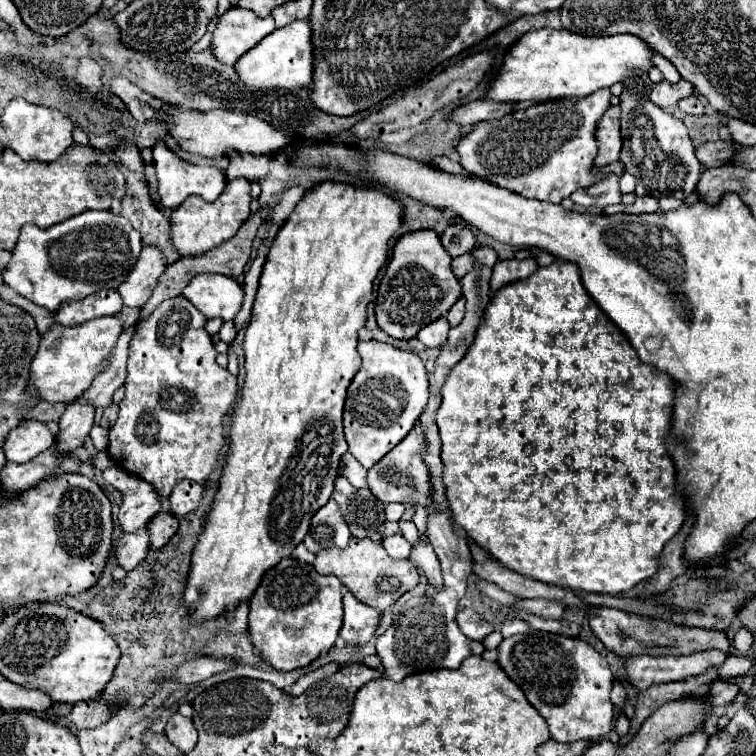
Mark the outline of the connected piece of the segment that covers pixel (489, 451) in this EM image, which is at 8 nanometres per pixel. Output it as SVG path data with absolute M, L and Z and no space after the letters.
M556 260L546 268L538 268L524 280L510 282L494 292L484 310L482 324L466 356L452 368L442 386L442 404L436 414L442 440L442 482L454 522L482 548L512 572L522 576L584 592L618 594L648 580L658 570L662 546L682 528L686 520L686 494L676 484L676 464L668 452L668 438L672 436L672 410L678 394L678 382L658 368L644 364L630 346L626 334L600 310L580 280L576 264Z

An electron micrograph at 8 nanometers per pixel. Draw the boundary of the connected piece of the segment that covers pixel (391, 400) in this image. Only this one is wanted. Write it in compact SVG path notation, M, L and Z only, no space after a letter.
M360 342L362 366L354 376L344 406L344 434L348 452L370 470L388 454L416 424L428 402L428 374L420 356L384 342Z

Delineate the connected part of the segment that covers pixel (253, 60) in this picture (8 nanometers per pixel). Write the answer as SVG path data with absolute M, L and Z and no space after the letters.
M308 18L296 20L284 28L274 30L264 38L254 50L244 54L236 68L240 74L240 80L246 86L254 88L310 88L312 76L314 76L314 44L312 44L312 26Z

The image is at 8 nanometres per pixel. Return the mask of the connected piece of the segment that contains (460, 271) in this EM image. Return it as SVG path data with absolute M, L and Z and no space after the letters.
M466 252L466 254L458 256L458 258L454 258L452 270L454 270L454 274L456 274L458 278L466 276L468 272L472 272L472 268L474 268L474 264L476 264L476 258L472 258L472 256L474 256L472 252Z

